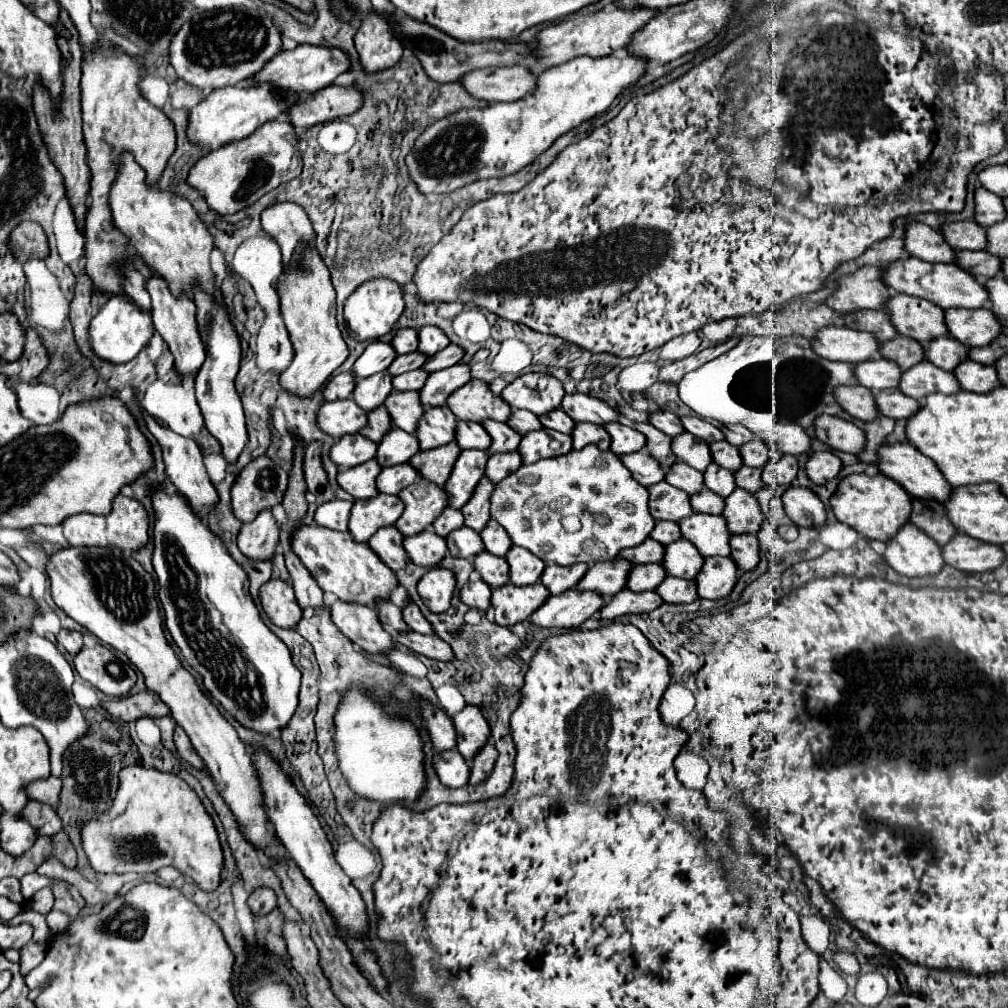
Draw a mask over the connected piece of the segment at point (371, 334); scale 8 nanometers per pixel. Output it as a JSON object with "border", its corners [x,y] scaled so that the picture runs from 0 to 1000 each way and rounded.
{"border":[[[374,276],[358,282],[342,300],[342,321],[346,325],[346,333],[356,339],[374,337],[376,333],[388,329],[390,321],[396,317],[400,310],[400,294],[394,280],[388,280],[384,276]]]}

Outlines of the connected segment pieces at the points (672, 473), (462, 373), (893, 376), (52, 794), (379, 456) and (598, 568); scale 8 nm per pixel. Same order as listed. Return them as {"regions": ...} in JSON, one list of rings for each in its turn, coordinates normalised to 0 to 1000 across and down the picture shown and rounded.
{"regions":[[[[670,458],[670,460],[664,464],[664,468],[660,470],[660,476],[662,476],[666,482],[670,482],[670,484],[682,488],[682,490],[695,488],[697,482],[699,482],[699,480],[697,480],[697,470],[691,468],[689,464],[686,464],[686,462],[678,460],[678,458]]],[[[451,361],[438,369],[428,369],[422,383],[416,387],[416,397],[420,403],[439,403],[443,393],[465,377],[465,363],[459,361]]],[[[864,355],[864,357],[852,359],[846,363],[846,369],[848,369],[850,381],[862,385],[864,389],[890,385],[894,375],[892,363],[888,363],[888,359],[880,359],[878,355]]],[[[49,770],[49,772],[43,772],[43,774],[33,774],[27,780],[29,792],[51,798],[51,800],[57,800],[59,784],[61,784],[61,774],[55,772],[55,770]]],[[[388,425],[374,440],[372,456],[376,458],[378,464],[384,464],[384,462],[406,458],[406,454],[414,448],[416,448],[416,437],[410,431]]],[[[610,554],[606,558],[592,558],[580,567],[576,577],[572,579],[572,585],[576,587],[584,585],[584,587],[592,587],[598,593],[600,591],[606,593],[616,583],[620,583],[624,565],[626,565],[626,558],[618,554]]]]}

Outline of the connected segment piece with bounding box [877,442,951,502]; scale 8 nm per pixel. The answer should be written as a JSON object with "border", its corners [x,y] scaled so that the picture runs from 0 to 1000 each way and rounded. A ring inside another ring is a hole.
{"border":[[[894,438],[894,440],[886,440],[886,442],[874,440],[872,446],[870,446],[870,454],[872,454],[872,468],[878,470],[880,474],[888,476],[904,492],[938,498],[939,490],[943,490],[943,482],[939,482],[939,476],[932,470],[932,464],[924,458],[924,454],[916,452],[902,438]]]}

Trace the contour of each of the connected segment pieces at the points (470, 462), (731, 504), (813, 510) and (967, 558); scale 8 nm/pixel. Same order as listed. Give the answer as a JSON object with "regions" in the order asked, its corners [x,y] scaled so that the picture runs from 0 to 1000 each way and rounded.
{"regions":[[[[457,446],[449,460],[445,476],[439,482],[447,504],[457,504],[467,494],[473,478],[479,474],[483,454],[485,448],[481,446]]],[[[729,484],[719,494],[717,514],[723,530],[751,530],[757,520],[757,508],[747,490],[737,484]]],[[[783,482],[775,496],[779,510],[787,516],[789,522],[807,524],[818,520],[818,502],[803,484]]],[[[947,530],[934,544],[934,552],[938,560],[961,569],[987,565],[995,558],[995,546],[991,542],[967,538],[967,534],[959,534],[959,530]]]]}

